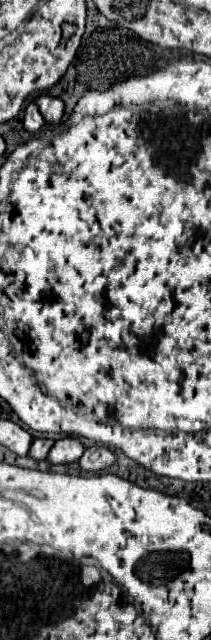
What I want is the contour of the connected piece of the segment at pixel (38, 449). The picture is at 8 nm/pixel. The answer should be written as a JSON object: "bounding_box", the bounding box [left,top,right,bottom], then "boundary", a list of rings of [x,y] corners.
{"bounding_box":[28,438,54,460],"boundary":[[[34,438],[32,446],[28,450],[28,456],[34,460],[44,460],[48,456],[48,450],[52,444],[54,444],[54,440],[50,440],[50,438]]]}

